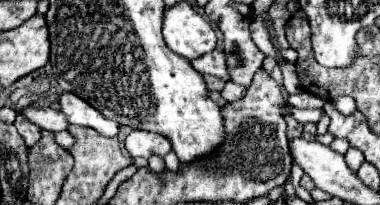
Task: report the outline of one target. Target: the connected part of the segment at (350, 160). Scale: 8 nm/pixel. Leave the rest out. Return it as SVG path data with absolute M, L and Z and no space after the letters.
M350 148L346 152L346 164L356 172L360 168L360 164L364 162L364 154L358 150L358 148Z

